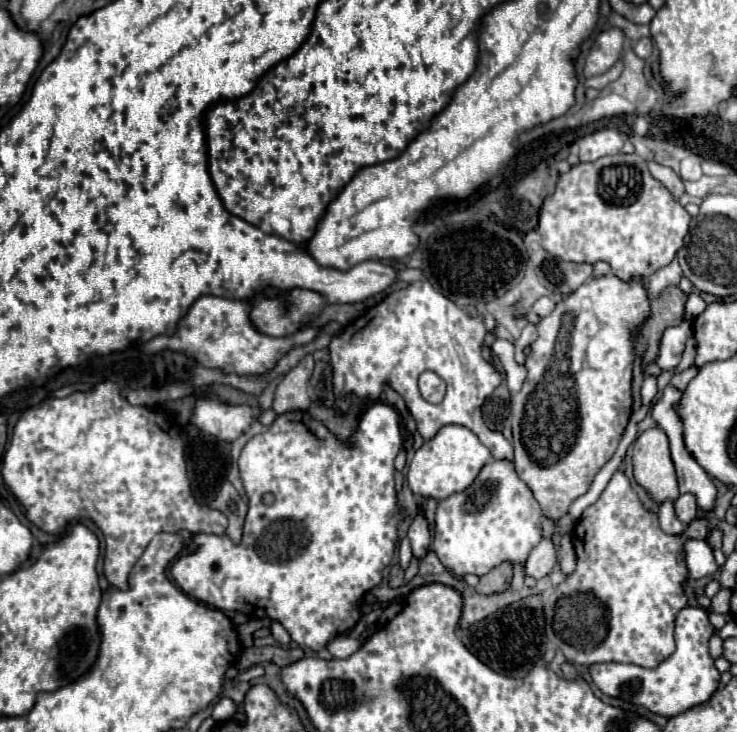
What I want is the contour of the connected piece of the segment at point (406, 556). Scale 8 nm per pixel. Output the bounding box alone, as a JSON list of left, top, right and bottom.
[400,538,412,570]

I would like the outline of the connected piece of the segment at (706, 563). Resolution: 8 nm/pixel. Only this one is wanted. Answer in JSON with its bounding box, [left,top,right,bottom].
[684,538,716,580]

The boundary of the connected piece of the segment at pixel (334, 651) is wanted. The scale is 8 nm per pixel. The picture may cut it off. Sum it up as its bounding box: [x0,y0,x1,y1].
[326,634,362,658]

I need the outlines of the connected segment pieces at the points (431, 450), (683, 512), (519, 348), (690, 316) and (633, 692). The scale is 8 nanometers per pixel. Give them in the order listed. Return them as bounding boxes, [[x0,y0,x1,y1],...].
[[406,424,490,500],[674,494,698,524],[514,322,536,364],[686,292,708,322],[590,606,720,716]]

